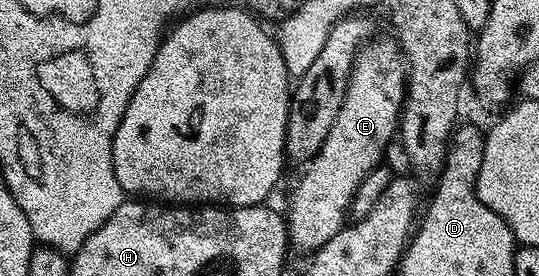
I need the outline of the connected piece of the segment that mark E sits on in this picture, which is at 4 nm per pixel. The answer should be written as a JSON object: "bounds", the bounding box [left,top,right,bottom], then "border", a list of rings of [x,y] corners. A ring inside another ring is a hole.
{"bounds":[284,37,408,251],"border":[[[380,37],[358,50],[340,115],[336,115],[336,123],[332,123],[332,131],[328,131],[328,139],[324,139],[320,151],[303,168],[306,170],[290,197],[290,214],[287,212],[284,220],[293,248],[295,245],[298,249],[313,251],[341,231],[347,224],[356,187],[383,160],[386,144],[393,137],[395,140],[399,132],[408,70],[397,40]]]}

